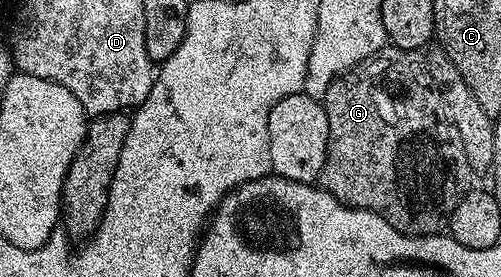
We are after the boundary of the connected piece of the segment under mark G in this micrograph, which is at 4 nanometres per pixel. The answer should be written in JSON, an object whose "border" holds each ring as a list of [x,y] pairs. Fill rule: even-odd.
{"border":[[[388,44],[373,56],[358,62],[353,69],[346,70],[344,74],[335,78],[333,84],[329,84],[329,92],[325,92],[321,101],[329,120],[327,155],[321,175],[323,189],[329,191],[333,197],[341,200],[347,206],[356,206],[359,210],[371,210],[374,214],[380,214],[386,222],[393,224],[393,228],[397,228],[403,234],[426,236],[440,233],[448,225],[452,212],[469,189],[467,174],[472,173],[472,168],[467,163],[465,148],[461,144],[459,133],[448,125],[441,113],[439,89],[433,84],[433,76],[429,76],[426,57],[419,50],[400,50],[399,47]]]}

